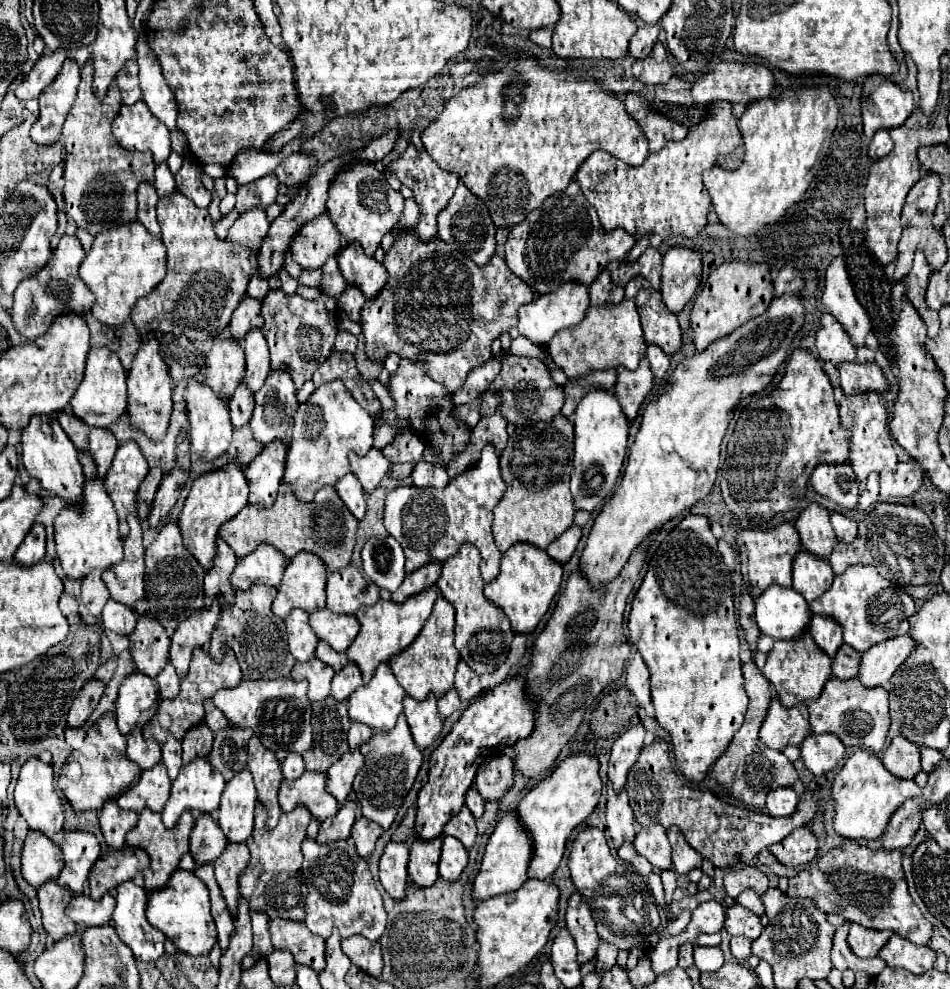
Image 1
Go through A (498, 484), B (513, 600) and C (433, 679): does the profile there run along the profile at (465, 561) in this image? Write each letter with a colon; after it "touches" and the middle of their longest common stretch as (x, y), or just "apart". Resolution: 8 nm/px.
A: touches (479, 554)
B: touches (498, 606)
C: touches (454, 623)

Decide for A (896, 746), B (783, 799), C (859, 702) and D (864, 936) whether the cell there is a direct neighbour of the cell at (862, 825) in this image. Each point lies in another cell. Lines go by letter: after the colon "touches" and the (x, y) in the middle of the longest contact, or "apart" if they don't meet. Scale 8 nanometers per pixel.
A: touches (892, 772)
B: apart
C: touches (865, 749)
D: apart

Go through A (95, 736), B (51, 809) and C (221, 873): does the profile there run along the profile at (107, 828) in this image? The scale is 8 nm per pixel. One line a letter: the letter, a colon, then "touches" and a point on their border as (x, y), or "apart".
A: touches (106, 801)
B: apart
C: apart

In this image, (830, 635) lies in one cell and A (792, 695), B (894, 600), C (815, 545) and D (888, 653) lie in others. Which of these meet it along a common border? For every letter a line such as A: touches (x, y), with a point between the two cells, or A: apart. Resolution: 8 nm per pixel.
A: touches (817, 644)
B: touches (835, 620)
C: apart
D: apart

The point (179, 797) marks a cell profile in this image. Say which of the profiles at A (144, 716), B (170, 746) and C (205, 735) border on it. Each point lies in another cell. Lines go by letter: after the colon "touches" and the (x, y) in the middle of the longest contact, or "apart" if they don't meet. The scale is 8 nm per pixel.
A: apart
B: touches (178, 773)
C: touches (195, 757)

